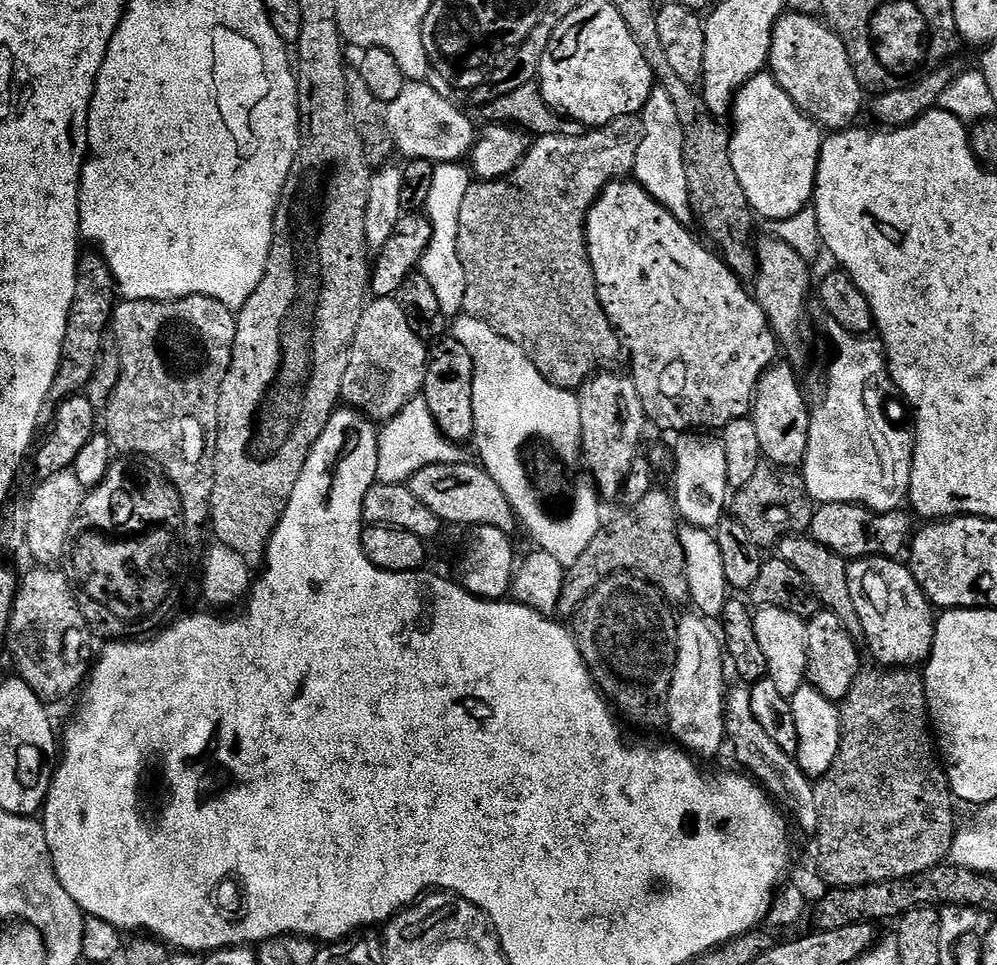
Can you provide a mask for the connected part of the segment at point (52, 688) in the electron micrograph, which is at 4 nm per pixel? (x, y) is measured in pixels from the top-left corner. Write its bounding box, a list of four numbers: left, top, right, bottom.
[6,566,94,702]

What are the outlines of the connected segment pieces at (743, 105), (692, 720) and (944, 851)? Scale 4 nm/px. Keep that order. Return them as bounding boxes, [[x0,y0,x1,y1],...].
[[730,71,822,221],[667,614,726,757],[814,666,958,888]]

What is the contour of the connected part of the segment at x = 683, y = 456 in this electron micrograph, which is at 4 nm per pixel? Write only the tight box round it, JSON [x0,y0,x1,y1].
[674,434,730,530]

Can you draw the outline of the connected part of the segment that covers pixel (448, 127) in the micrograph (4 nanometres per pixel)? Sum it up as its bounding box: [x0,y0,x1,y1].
[386,80,478,165]

